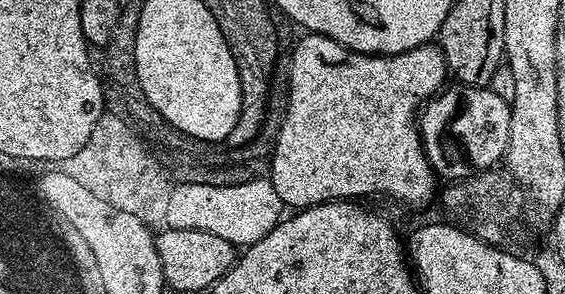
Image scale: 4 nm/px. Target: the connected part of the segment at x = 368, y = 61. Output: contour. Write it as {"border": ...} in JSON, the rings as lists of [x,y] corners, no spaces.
{"border":[[[320,33],[303,35],[291,53],[287,114],[269,153],[269,179],[284,206],[298,211],[336,199],[367,199],[363,197],[374,193],[384,193],[403,205],[425,204],[435,193],[437,178],[423,150],[417,114],[428,99],[444,88],[446,77],[449,77],[447,60],[435,43],[397,55],[376,57],[355,53]]]}

